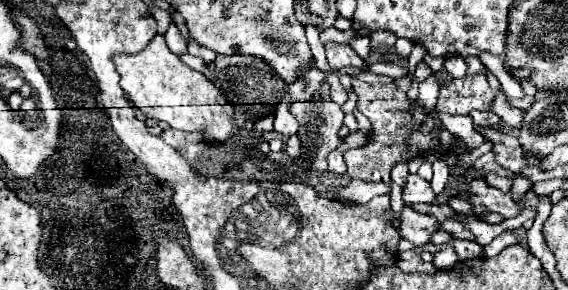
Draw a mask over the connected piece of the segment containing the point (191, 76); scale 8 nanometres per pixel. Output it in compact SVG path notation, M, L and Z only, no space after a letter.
M156 34L148 46L136 54L118 54L114 64L120 72L122 90L140 110L156 106L214 106L212 98L224 98L222 90L218 90L202 72L188 68L176 54L170 52L162 34Z

